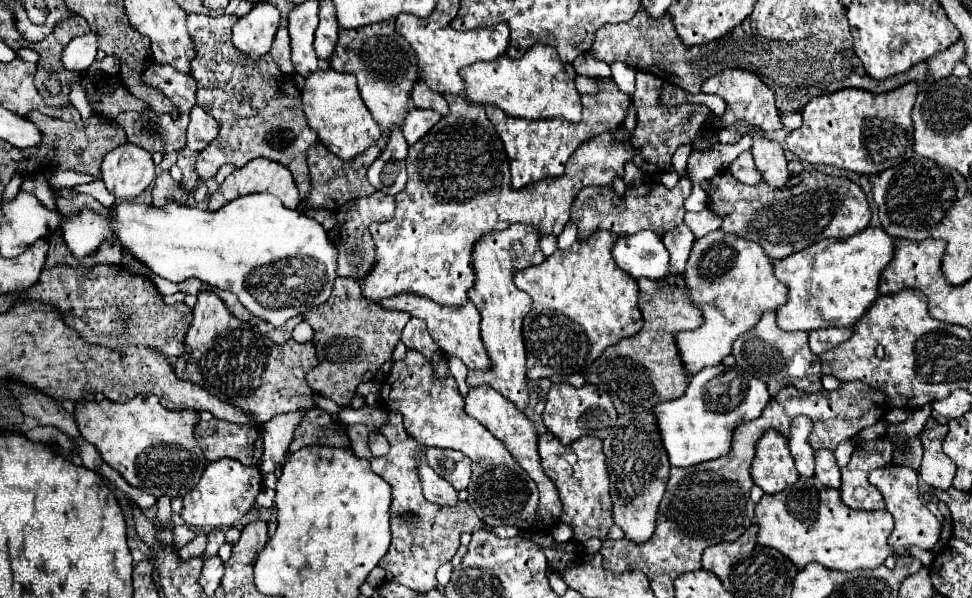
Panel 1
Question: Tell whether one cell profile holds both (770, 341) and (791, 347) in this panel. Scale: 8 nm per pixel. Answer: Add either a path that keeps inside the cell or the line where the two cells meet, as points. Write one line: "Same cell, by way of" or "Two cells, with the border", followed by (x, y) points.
Same cell, by way of (781, 342)

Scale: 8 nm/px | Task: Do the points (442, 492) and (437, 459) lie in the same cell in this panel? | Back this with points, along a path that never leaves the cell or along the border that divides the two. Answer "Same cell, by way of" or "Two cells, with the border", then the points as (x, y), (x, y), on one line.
Two cells, with the border (423, 455), (424, 459), (426, 459), (427, 461), (427, 464), (439, 476), (441, 476), (441, 478), (448, 480), (458, 491)

